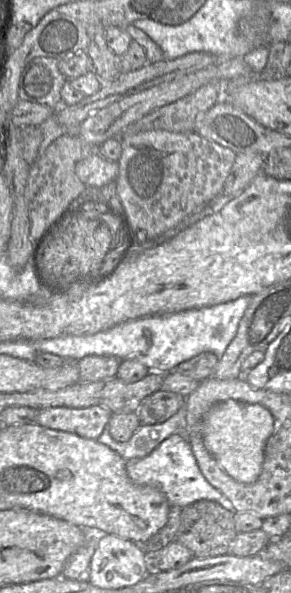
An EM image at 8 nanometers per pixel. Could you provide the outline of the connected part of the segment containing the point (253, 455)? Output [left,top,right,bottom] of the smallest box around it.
[201,400,274,484]

